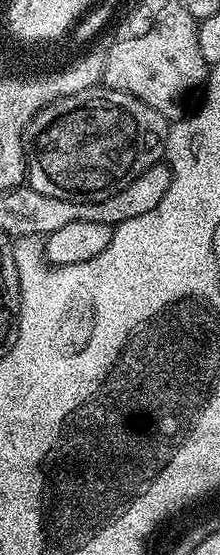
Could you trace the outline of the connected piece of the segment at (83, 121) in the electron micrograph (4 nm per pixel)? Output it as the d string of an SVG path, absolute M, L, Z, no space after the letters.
M94 87L70 97L58 97L41 110L35 122L38 138L36 153L27 161L27 185L43 195L59 199L101 201L123 191L123 187L158 164L167 153L170 122L159 111L121 89Z

